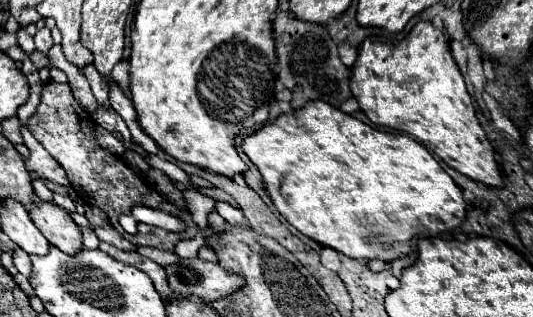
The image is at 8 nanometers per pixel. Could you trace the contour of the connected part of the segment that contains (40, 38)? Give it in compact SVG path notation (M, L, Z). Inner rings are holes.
M44 27L44 29L38 29L38 33L34 35L34 43L36 43L36 49L42 51L42 53L48 53L48 49L54 45L52 41L52 35L50 35L50 29Z

